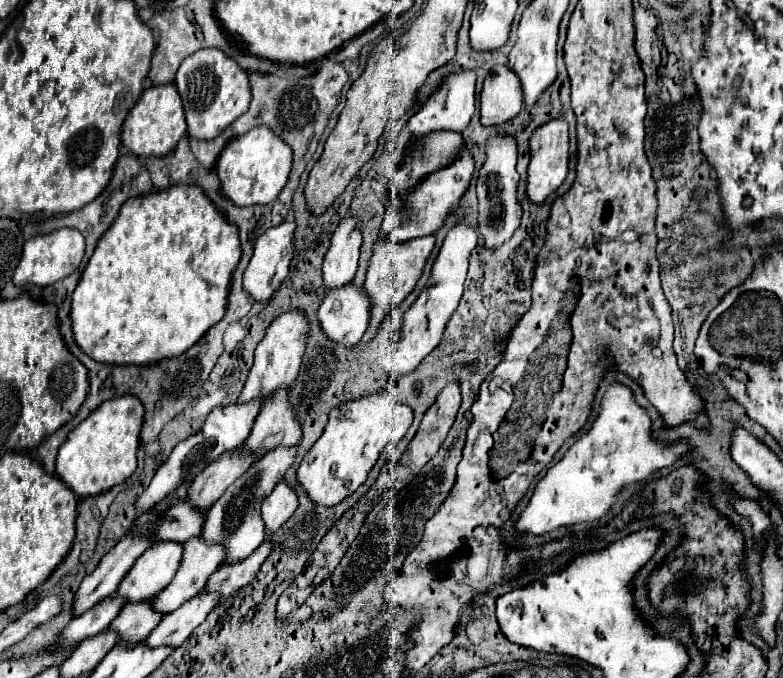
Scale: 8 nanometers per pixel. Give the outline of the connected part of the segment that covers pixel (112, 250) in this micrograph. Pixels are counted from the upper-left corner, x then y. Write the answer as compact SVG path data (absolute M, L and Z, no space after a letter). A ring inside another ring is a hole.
M173 185L163 191L155 191L143 197L133 197L125 201L125 205L119 211L119 217L113 221L113 225L105 231L105 235L97 241L97 247L81 275L81 281L77 283L73 291L73 303L71 303L71 329L75 343L95 361L109 363L109 365L149 365L157 363L161 359L181 355L189 347L193 347L209 327L213 327L217 321L221 321L227 305L227 293L229 293L229 281L231 275L239 263L241 257L241 245L237 235L237 225L231 225L217 209L215 205L205 197L205 193L197 185Z

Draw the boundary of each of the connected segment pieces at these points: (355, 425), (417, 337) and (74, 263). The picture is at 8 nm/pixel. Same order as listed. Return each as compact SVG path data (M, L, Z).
M383 387L383 389L379 389L373 395L365 395L365 397L355 399L355 401L349 401L349 403L337 407L337 409L331 409L329 423L327 423L323 435L315 441L315 445L305 455L305 459L303 459L303 463L301 463L299 471L297 471L299 483L305 487L305 491L309 493L309 497L317 505L337 505L337 503L341 503L347 495L357 491L357 487L361 483L365 483L369 471L377 463L379 453L391 441L393 434L396 435L396 442L398 442L411 427L411 423L413 423L413 409L409 409L409 405L397 401L391 395L389 387Z
M461 219L445 237L441 251L433 263L433 271L431 277L425 285L425 289L419 293L417 301L403 313L401 319L401 341L397 343L395 351L389 355L387 363L385 363L385 371L389 371L391 375L403 375L413 371L421 359L425 355L429 355L443 337L445 325L451 319L451 315L455 313L459 299L463 295L463 281L467 275L467 265L469 265L469 255L471 251L477 247L479 243L479 233L473 225L469 225L467 219Z
M57 229L49 235L37 235L23 245L23 255L13 273L13 283L17 287L27 283L39 285L39 287L53 285L65 279L67 275L71 275L79 267L83 253L85 253L85 239L81 233L77 233L77 229Z

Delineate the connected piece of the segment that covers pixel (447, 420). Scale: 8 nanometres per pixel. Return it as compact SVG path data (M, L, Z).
M449 381L439 393L437 401L427 409L415 437L411 439L407 451L401 457L401 465L421 469L439 451L443 439L447 437L453 419L461 407L461 385L459 381Z

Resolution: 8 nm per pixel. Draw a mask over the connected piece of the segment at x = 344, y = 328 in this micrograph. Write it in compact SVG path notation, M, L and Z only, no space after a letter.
M353 283L331 289L317 313L323 331L333 341L351 347L369 327L369 295Z

